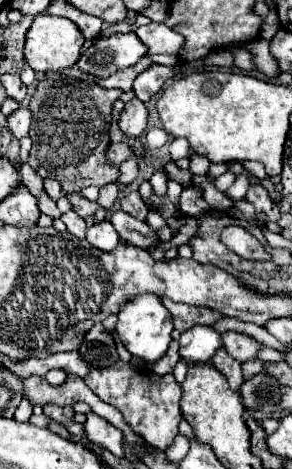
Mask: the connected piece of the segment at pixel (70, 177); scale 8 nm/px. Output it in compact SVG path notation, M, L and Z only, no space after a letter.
M62 72L46 74L46 78L38 82L30 100L32 150L28 164L42 178L58 178L66 192L80 192L80 188L86 186L100 188L116 182L120 172L118 166L106 160L106 150L110 146L110 112L120 94L122 90L118 88L108 90L90 80L72 78Z

